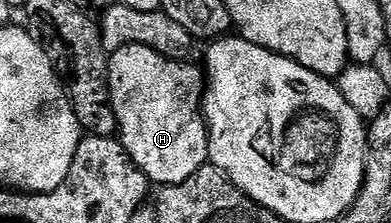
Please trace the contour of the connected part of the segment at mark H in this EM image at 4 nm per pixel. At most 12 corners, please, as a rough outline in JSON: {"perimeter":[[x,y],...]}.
{"perimeter":[[148,45],[108,59],[131,159],[154,185],[210,159],[201,66]]}

